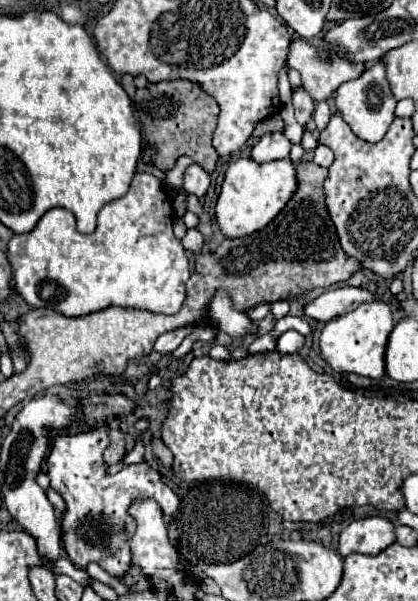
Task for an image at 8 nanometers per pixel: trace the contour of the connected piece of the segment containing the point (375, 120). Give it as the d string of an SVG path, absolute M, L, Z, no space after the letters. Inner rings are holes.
M382 58L374 64L368 64L358 78L344 82L336 90L336 108L340 114L344 114L344 120L350 124L358 138L364 138L366 142L378 142L380 138L384 138L390 122L394 120L396 98L390 92L390 84L386 80L386 66Z

